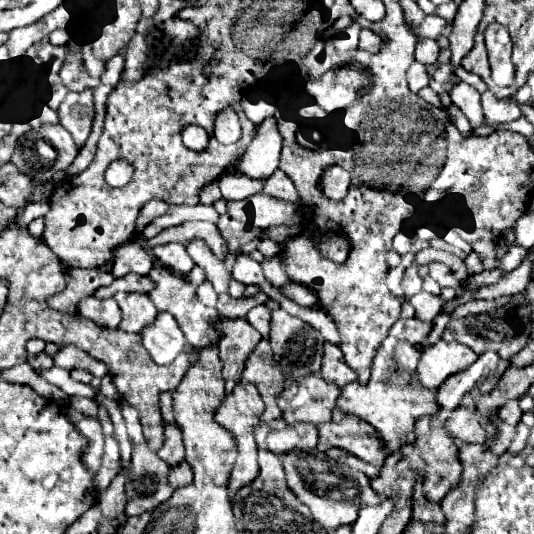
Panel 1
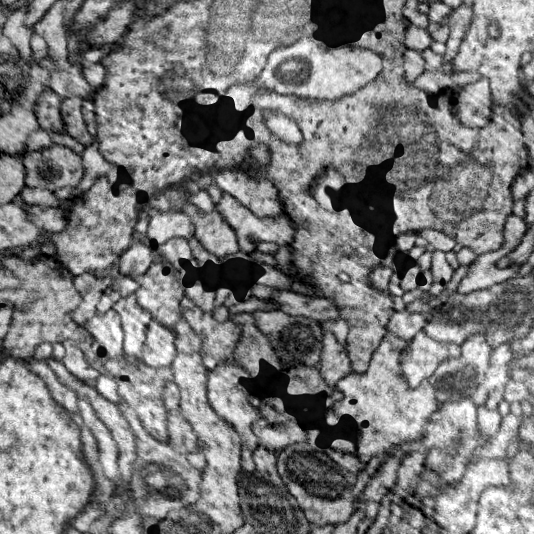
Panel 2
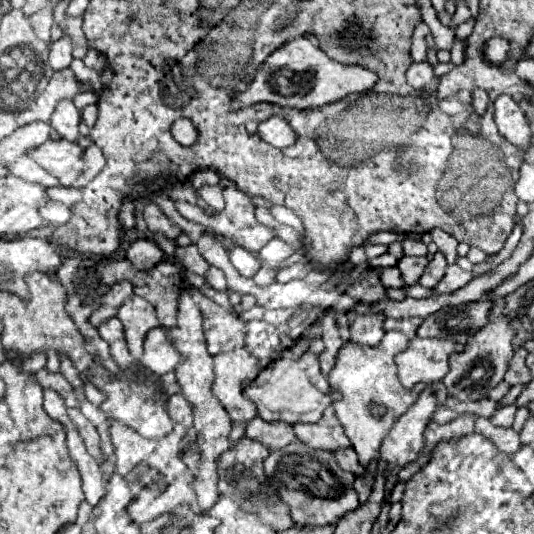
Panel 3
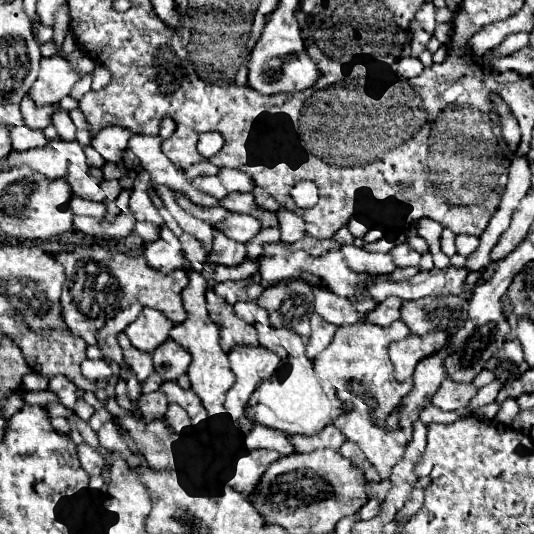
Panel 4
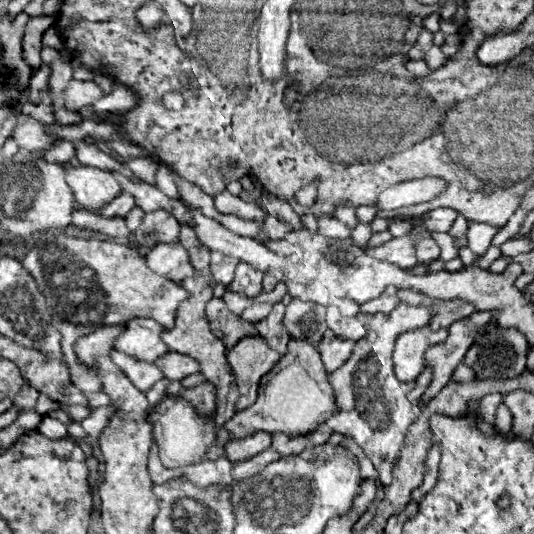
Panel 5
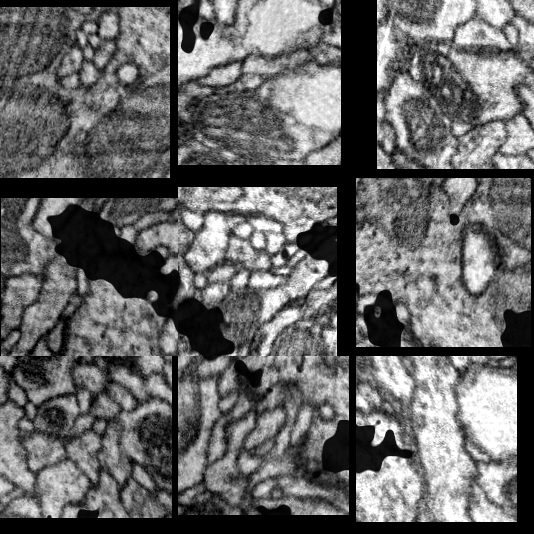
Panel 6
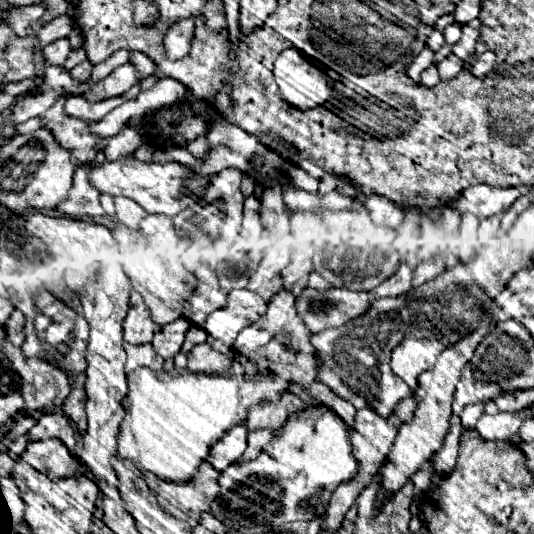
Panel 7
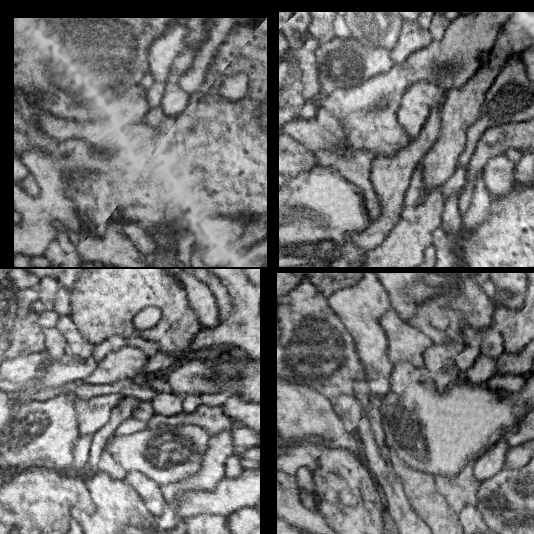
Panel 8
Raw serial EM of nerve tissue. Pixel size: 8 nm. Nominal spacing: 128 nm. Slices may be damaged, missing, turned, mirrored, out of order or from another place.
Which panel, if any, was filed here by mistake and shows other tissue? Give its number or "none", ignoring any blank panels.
none

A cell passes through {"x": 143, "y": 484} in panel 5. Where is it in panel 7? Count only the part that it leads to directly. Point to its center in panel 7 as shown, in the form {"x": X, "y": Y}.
{"x": 105, "y": 307}

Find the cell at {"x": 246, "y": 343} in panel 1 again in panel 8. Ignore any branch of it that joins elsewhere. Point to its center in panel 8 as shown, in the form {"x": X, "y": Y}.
{"x": 442, "y": 321}

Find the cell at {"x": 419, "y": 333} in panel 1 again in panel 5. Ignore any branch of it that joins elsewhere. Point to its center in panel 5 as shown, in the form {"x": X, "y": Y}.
{"x": 387, "y": 303}

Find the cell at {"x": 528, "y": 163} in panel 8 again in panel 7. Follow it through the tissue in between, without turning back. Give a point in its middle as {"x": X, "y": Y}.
{"x": 512, "y": 403}

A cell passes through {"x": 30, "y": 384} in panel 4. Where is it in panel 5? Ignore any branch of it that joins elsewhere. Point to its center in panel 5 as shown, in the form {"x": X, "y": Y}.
{"x": 26, "y": 401}

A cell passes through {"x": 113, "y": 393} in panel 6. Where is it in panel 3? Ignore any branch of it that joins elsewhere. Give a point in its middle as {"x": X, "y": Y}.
{"x": 238, "y": 221}

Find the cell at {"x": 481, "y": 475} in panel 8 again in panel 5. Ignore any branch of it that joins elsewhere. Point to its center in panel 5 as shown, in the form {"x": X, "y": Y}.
{"x": 243, "y": 448}

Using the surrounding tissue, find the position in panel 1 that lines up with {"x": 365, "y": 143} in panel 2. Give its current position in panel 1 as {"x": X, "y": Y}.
{"x": 371, "y": 144}

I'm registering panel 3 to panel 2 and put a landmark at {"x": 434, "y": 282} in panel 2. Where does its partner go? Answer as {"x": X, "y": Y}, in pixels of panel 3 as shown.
{"x": 441, "y": 285}

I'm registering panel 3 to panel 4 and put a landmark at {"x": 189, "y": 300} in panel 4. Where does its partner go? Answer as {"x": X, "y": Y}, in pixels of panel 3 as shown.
{"x": 177, "y": 291}

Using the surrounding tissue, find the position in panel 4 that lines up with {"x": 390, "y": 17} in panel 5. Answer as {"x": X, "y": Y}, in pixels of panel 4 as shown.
{"x": 390, "y": 22}

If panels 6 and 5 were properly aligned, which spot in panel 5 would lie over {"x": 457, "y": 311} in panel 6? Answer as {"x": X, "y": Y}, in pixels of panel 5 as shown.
{"x": 278, "y": 129}

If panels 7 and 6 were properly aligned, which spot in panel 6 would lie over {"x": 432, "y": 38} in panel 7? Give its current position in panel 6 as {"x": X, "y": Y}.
{"x": 78, "y": 45}

